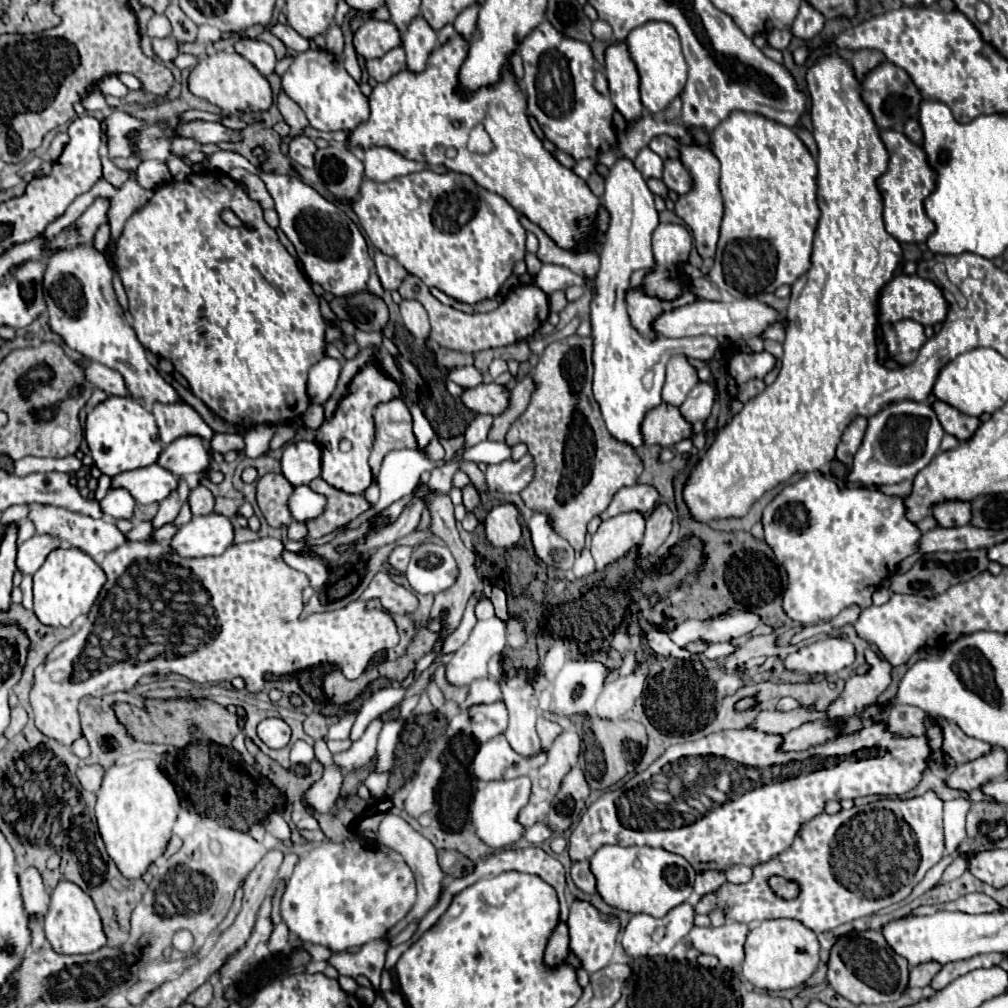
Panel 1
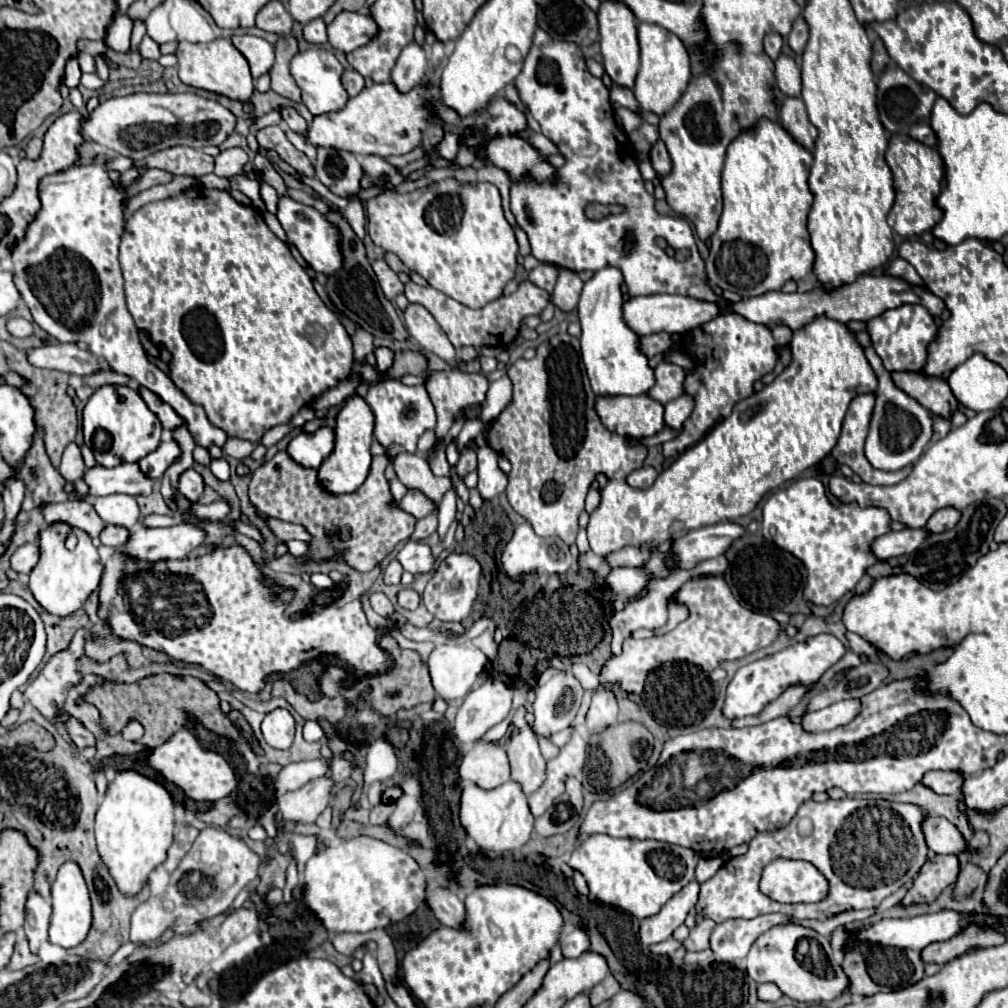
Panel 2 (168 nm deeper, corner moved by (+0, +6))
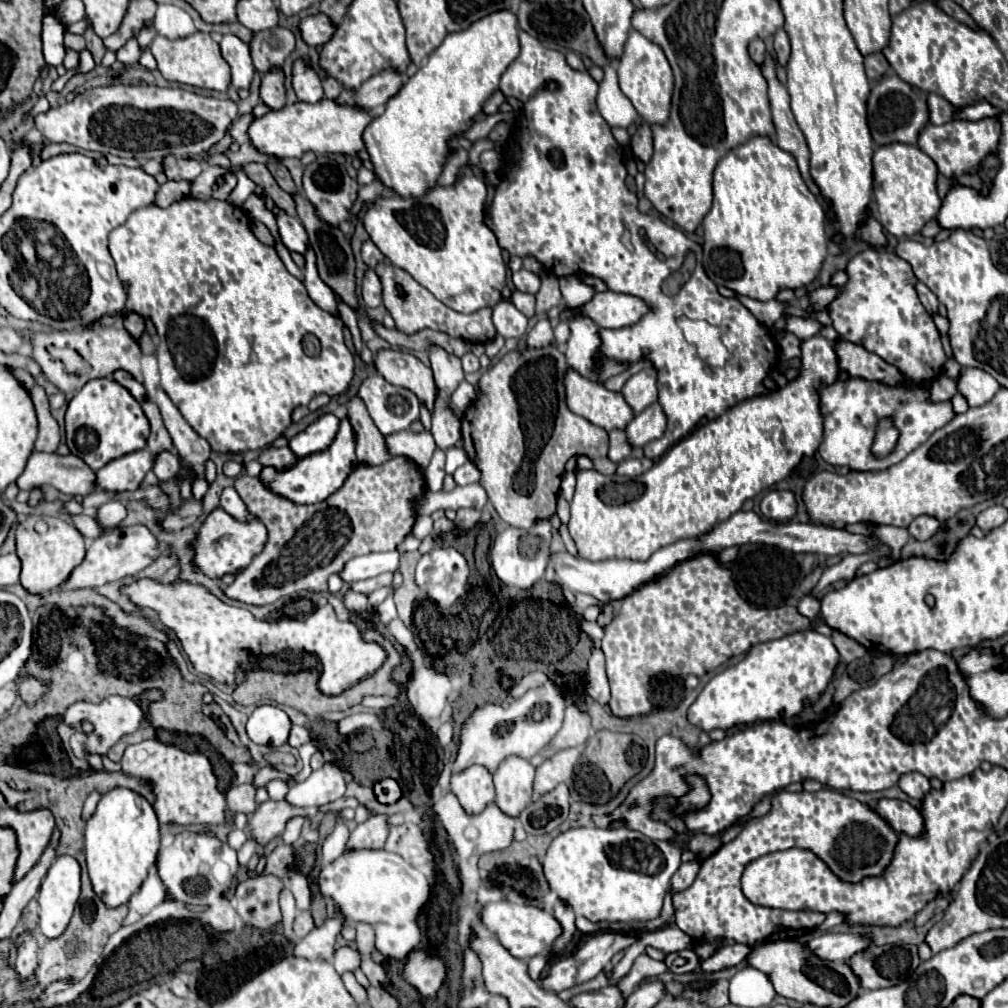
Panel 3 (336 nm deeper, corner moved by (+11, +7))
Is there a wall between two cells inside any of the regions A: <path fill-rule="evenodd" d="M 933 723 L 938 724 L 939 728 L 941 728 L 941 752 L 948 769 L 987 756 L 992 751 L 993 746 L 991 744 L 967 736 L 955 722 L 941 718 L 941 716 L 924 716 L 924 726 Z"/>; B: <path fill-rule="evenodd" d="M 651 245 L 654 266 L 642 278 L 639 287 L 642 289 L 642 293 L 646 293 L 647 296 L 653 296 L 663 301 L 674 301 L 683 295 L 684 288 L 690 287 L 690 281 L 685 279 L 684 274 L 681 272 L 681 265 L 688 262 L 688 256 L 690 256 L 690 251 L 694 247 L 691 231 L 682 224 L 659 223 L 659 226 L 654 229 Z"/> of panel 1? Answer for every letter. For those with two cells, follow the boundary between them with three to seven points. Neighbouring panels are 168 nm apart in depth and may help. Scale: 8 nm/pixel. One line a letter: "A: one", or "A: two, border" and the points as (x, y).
A: one
B: one

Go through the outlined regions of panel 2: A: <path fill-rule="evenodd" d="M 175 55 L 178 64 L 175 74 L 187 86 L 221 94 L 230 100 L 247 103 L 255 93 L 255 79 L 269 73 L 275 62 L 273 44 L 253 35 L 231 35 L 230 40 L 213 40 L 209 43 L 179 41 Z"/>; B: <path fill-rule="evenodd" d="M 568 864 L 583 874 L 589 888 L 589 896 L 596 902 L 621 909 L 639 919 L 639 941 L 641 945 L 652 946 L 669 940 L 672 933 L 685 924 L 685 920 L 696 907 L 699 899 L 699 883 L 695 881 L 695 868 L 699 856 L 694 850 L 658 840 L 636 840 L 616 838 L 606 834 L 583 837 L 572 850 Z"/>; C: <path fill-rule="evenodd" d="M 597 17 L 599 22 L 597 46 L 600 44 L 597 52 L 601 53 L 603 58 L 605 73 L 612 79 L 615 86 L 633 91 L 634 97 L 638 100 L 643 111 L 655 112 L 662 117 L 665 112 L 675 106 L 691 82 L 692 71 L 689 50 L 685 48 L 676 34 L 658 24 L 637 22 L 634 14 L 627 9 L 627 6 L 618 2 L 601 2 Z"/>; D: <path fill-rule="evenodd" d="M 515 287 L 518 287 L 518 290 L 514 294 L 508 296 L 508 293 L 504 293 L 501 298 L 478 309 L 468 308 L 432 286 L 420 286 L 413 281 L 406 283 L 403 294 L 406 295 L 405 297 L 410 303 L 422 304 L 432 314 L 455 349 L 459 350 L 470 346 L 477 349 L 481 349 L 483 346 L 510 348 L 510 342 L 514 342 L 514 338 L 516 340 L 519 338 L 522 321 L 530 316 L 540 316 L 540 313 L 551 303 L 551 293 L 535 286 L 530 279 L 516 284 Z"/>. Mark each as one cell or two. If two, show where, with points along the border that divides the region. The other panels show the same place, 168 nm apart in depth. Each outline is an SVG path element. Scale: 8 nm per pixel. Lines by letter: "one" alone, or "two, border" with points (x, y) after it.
A: two, border (231, 41), (247, 61), (250, 73), (255, 78)
B: two, border (694, 881), (684, 885), (655, 913), (639, 919)
C: two, border (637, 22), (636, 36), (639, 57), (633, 90)
D: one

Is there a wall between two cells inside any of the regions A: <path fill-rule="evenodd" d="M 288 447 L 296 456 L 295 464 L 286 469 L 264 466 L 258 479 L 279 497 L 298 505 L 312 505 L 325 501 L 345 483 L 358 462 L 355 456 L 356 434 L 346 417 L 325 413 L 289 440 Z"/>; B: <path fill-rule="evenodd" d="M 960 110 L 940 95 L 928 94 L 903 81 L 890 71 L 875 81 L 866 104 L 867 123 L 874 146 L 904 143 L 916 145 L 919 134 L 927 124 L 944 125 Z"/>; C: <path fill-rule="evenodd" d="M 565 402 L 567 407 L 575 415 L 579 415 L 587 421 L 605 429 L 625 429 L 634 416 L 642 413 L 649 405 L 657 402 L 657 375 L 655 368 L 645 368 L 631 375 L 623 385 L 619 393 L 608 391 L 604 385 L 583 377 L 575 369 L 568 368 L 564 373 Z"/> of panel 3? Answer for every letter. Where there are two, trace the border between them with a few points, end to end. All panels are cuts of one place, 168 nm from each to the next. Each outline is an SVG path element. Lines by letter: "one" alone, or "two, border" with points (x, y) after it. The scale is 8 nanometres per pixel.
A: two, border (342, 417), (334, 439), (325, 448), (297, 459)
B: two, border (928, 94), (927, 106), (930, 123)
C: two, border (620, 391), (623, 400), (634, 415)

